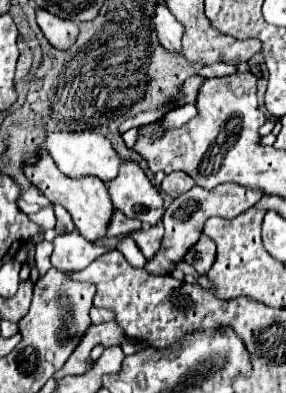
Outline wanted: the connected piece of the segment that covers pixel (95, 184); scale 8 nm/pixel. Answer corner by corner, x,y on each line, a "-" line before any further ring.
38,148
38,150
36,150
36,156
38,156
38,162
34,162
34,164
24,162
24,166
22,166
26,178
28,178
36,188
40,188
40,192
42,192
52,204
60,204
60,206
64,206
64,208
70,212
70,216
72,216
72,220
74,220
78,232
80,232
86,240
92,242
92,240
96,240
96,238
102,238
104,232
106,232
106,224
108,224
108,220
110,220
110,216
112,216
112,210
114,210
114,208
112,208
112,202
110,202
110,198
108,198
108,194
106,194
104,182
102,182
100,178
94,178
94,176
70,178
70,176
62,174
62,172
56,168
54,160
50,158
50,154
48,154
44,148

